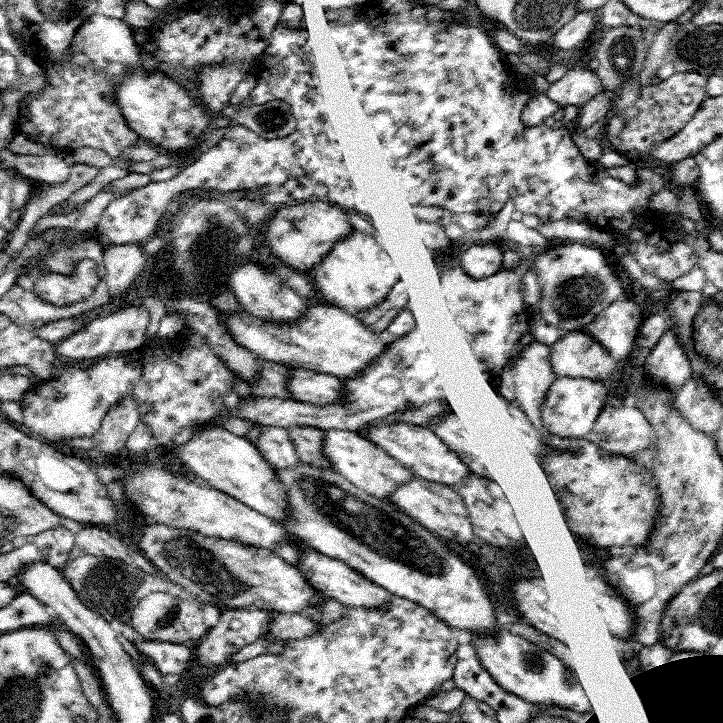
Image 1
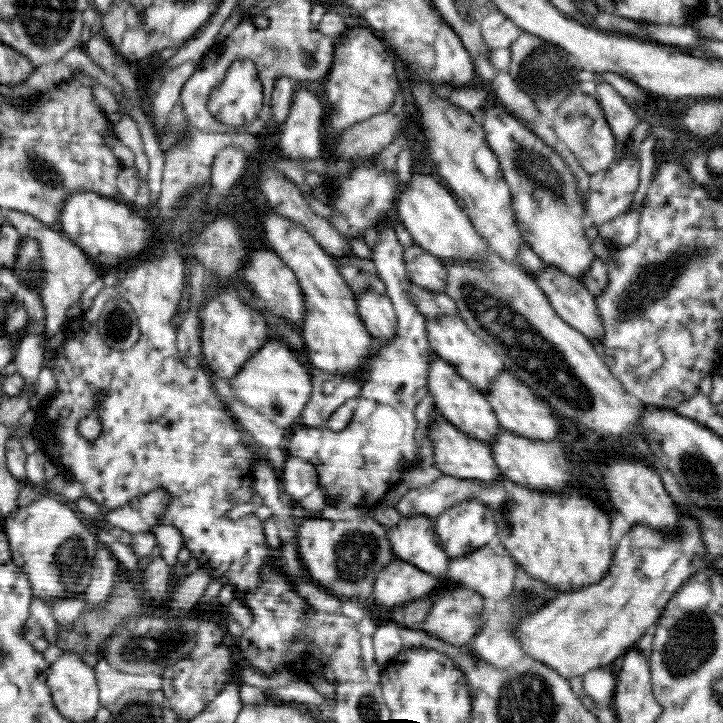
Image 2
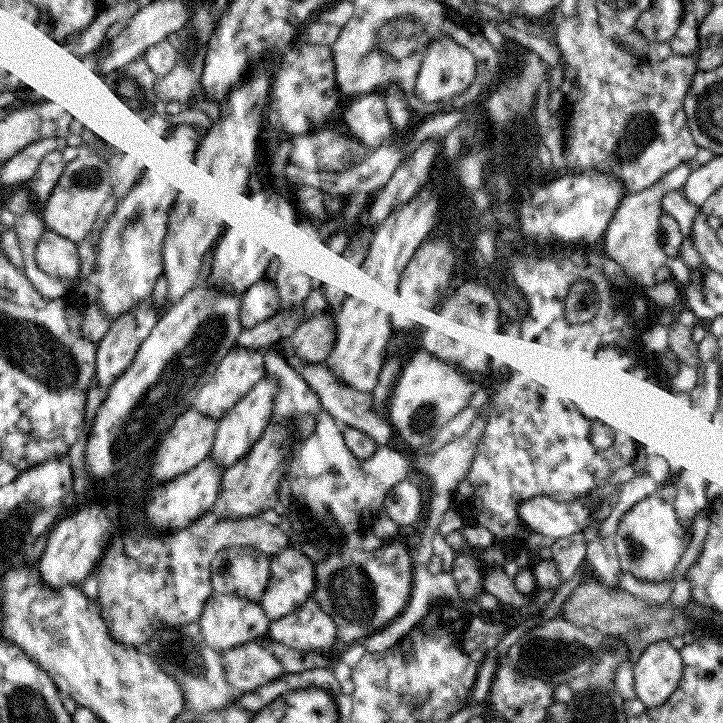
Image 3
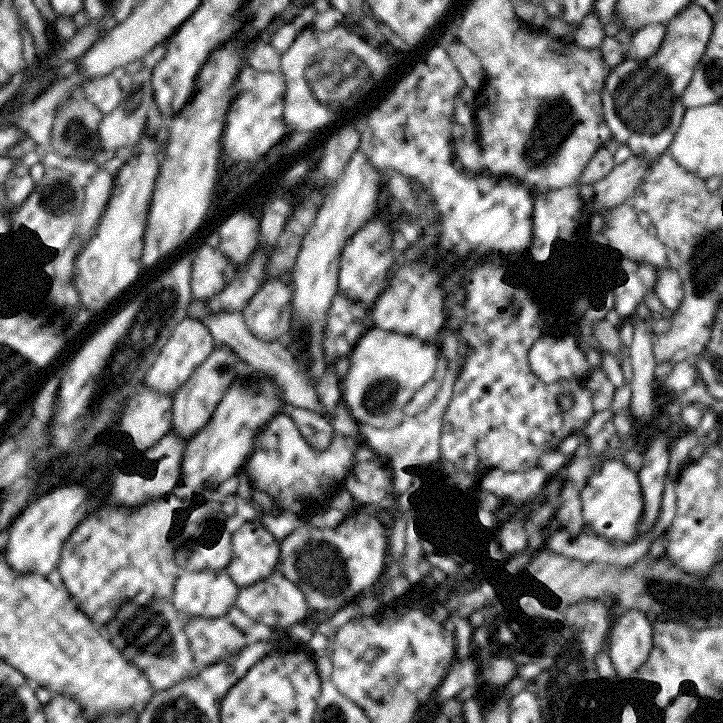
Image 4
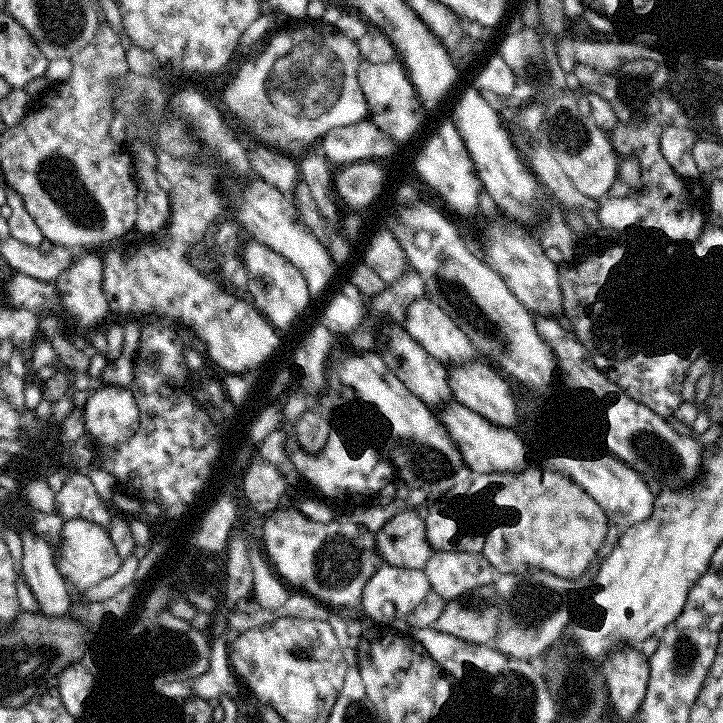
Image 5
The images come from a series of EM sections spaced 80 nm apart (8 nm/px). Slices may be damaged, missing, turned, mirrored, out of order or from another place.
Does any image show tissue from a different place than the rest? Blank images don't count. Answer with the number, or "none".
none

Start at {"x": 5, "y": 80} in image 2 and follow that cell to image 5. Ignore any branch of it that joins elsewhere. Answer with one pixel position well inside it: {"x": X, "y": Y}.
{"x": 12, "y": 53}

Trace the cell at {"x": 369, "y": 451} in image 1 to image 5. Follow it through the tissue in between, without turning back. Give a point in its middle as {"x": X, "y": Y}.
{"x": 426, "y": 324}

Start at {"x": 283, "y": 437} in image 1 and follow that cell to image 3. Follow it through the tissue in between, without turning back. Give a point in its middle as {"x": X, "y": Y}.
{"x": 259, "y": 303}

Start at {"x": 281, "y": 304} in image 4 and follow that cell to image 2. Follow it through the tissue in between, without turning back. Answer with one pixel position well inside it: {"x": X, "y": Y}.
{"x": 376, "y": 311}

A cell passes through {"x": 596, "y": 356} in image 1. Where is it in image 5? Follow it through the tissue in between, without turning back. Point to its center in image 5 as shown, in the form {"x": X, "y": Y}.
{"x": 402, "y": 543}

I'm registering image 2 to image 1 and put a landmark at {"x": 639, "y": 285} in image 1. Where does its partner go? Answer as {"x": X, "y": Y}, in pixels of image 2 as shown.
{"x": 361, "y": 613}

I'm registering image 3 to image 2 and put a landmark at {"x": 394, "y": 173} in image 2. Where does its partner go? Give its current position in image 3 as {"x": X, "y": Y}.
{"x": 284, "y": 189}

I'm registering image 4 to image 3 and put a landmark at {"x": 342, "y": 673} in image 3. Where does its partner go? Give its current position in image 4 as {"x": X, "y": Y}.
{"x": 318, "y": 643}

